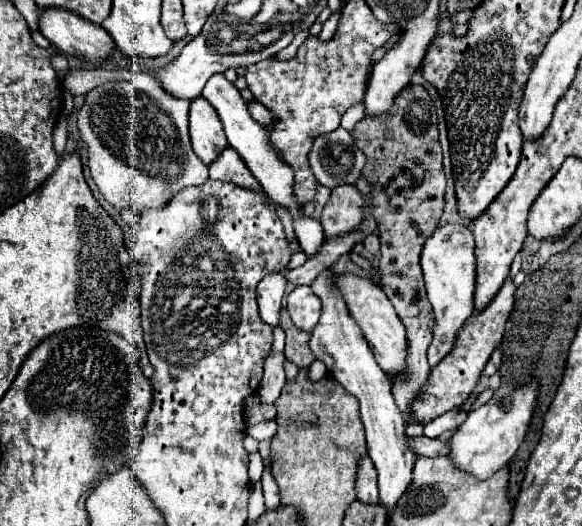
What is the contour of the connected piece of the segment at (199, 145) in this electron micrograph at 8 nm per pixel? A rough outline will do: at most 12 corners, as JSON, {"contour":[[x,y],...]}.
{"contour":[[202,96],[190,106],[190,138],[206,166],[228,148],[220,118]]}

